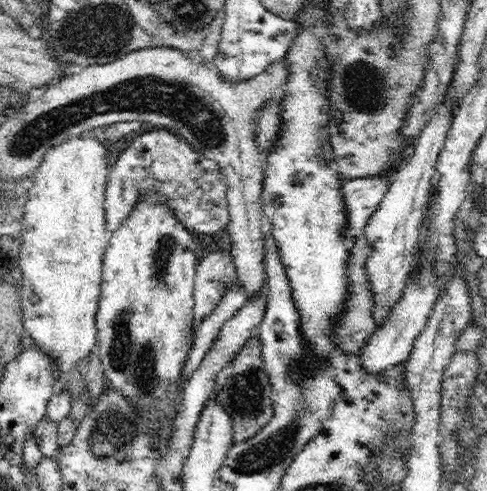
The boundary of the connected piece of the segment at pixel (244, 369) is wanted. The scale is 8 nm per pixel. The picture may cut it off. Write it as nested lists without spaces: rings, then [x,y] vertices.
[[[255,333],[231,360],[229,370],[224,374],[222,392],[218,392],[218,403],[231,418],[233,444],[240,444],[258,434],[274,416],[273,388],[261,352],[260,338]]]

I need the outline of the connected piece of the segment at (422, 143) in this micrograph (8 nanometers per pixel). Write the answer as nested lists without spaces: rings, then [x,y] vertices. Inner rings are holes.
[[[448,94],[443,96],[443,101],[438,104],[434,114],[421,130],[419,136],[415,138],[412,144],[412,150],[407,162],[404,162],[392,176],[390,176],[390,186],[380,201],[374,214],[370,216],[364,230],[354,239],[364,235],[370,243],[370,256],[366,259],[366,273],[370,279],[370,289],[374,297],[374,306],[372,306],[372,317],[379,327],[387,320],[389,312],[393,306],[400,300],[402,291],[405,288],[405,282],[413,270],[414,248],[418,245],[422,222],[429,212],[430,190],[432,182],[436,177],[436,164],[438,155],[447,139],[450,124],[452,124],[453,111],[456,106],[448,99]]]

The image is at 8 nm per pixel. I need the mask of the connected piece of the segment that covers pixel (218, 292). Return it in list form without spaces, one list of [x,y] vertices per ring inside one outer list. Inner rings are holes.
[[[211,251],[201,257],[197,263],[193,290],[194,318],[193,327],[212,314],[224,293],[236,281],[236,265],[230,251]]]

